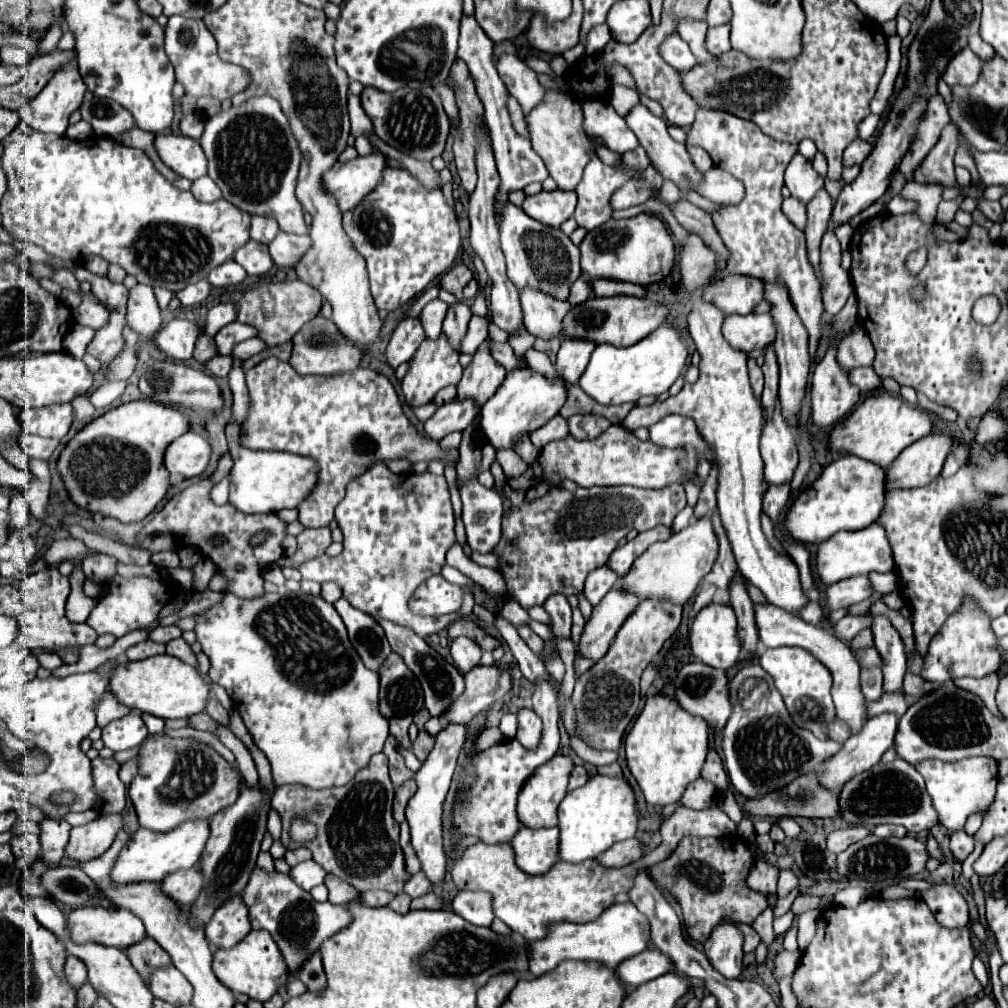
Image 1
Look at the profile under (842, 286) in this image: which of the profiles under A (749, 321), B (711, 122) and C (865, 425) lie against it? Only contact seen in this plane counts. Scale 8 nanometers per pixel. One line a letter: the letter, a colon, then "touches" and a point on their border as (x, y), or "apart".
A: apart
B: touches (822, 301)
C: apart

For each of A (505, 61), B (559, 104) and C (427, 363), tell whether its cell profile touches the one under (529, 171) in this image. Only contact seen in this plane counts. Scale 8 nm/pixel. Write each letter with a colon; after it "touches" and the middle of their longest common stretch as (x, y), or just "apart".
A: touches (499, 74)
B: touches (539, 156)
C: apart

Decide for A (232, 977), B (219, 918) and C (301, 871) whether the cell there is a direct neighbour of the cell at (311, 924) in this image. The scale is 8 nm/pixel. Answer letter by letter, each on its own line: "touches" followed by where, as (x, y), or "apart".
A: touches (277, 948)
B: touches (247, 910)
C: touches (298, 884)

